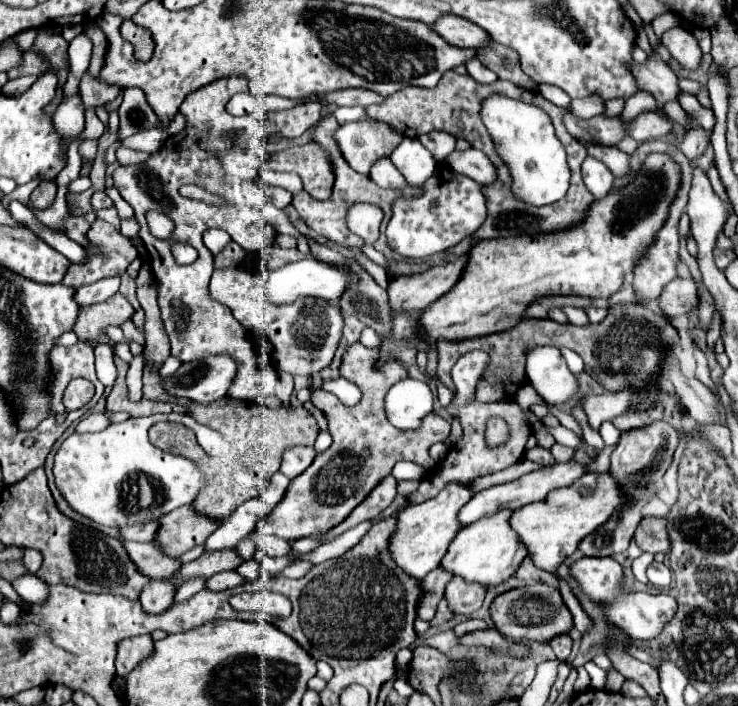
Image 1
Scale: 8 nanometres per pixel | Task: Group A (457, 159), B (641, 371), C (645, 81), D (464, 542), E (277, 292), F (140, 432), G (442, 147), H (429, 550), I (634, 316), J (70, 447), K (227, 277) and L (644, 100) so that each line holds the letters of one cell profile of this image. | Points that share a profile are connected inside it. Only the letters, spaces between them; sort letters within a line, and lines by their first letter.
A
B I
C
D
E
F J
G
H
K
L

